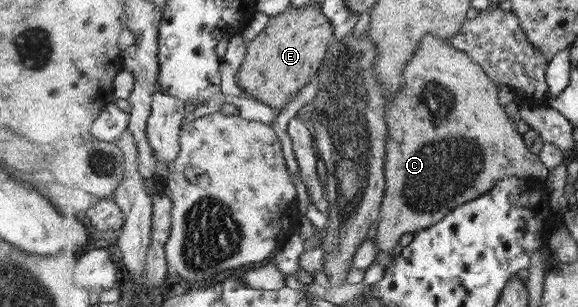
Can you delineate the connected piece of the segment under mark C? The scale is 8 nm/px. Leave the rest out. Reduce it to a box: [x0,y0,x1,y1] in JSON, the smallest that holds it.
[374,34,549,265]

